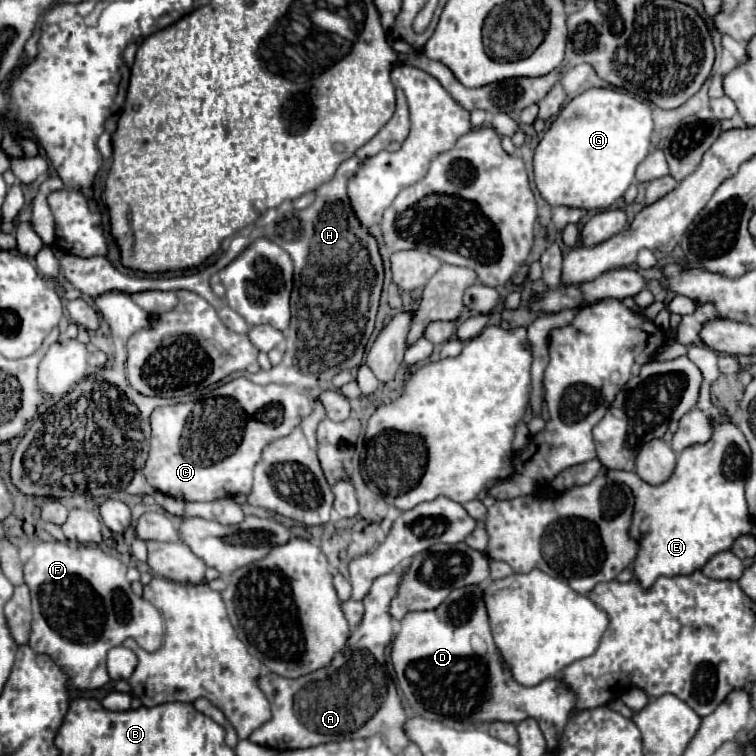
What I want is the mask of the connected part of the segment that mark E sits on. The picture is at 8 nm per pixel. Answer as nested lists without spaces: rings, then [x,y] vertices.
[[[714,418],[712,438],[706,444],[692,444],[678,454],[674,474],[660,486],[644,482],[636,472],[607,470],[613,482],[628,484],[636,498],[630,534],[640,542],[634,574],[644,588],[658,576],[700,570],[715,554],[730,550],[736,538],[750,534],[752,522],[744,498],[746,470],[750,470],[750,446],[744,434],[734,422],[720,418]]]

